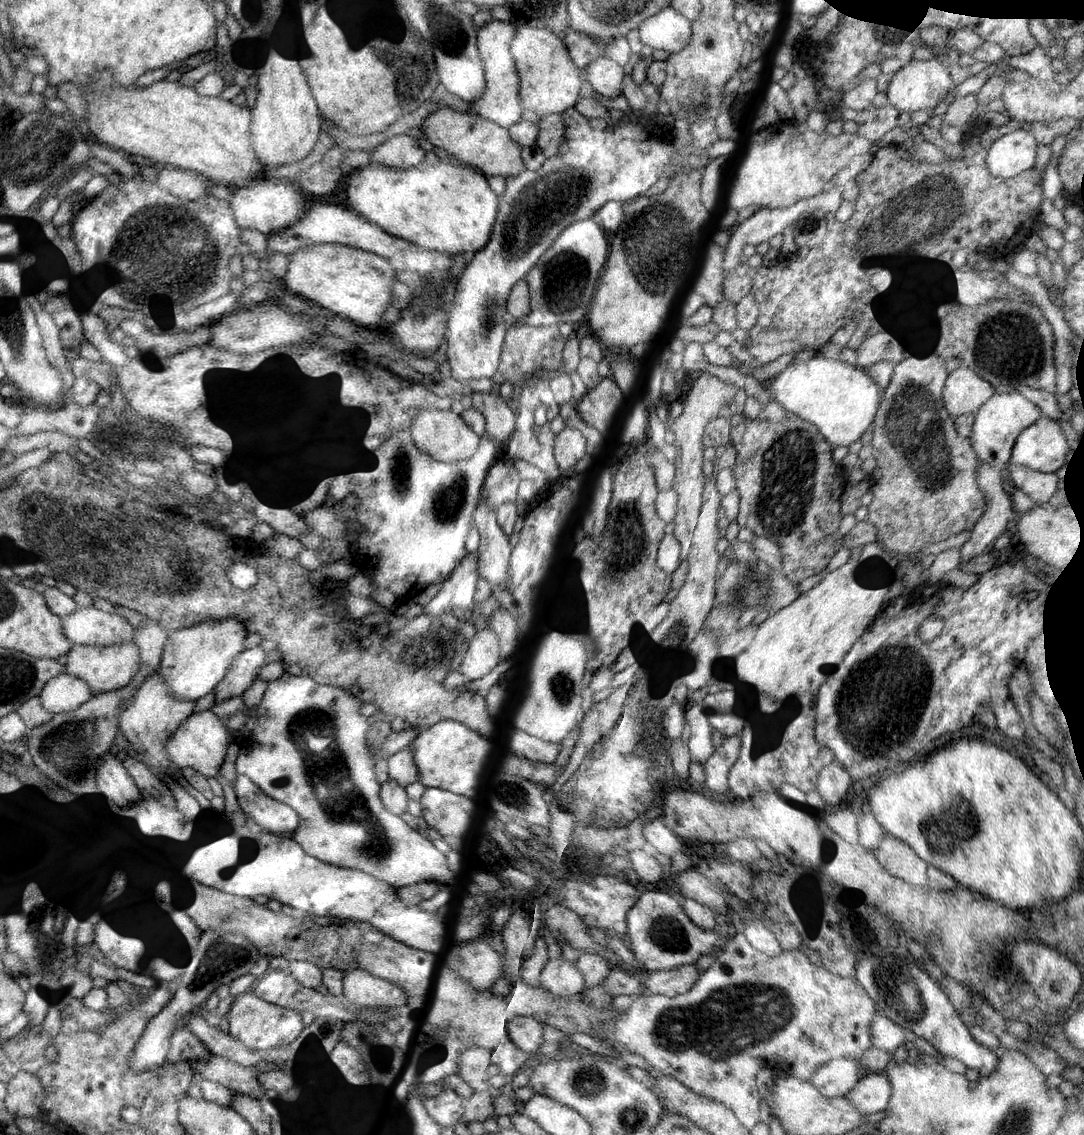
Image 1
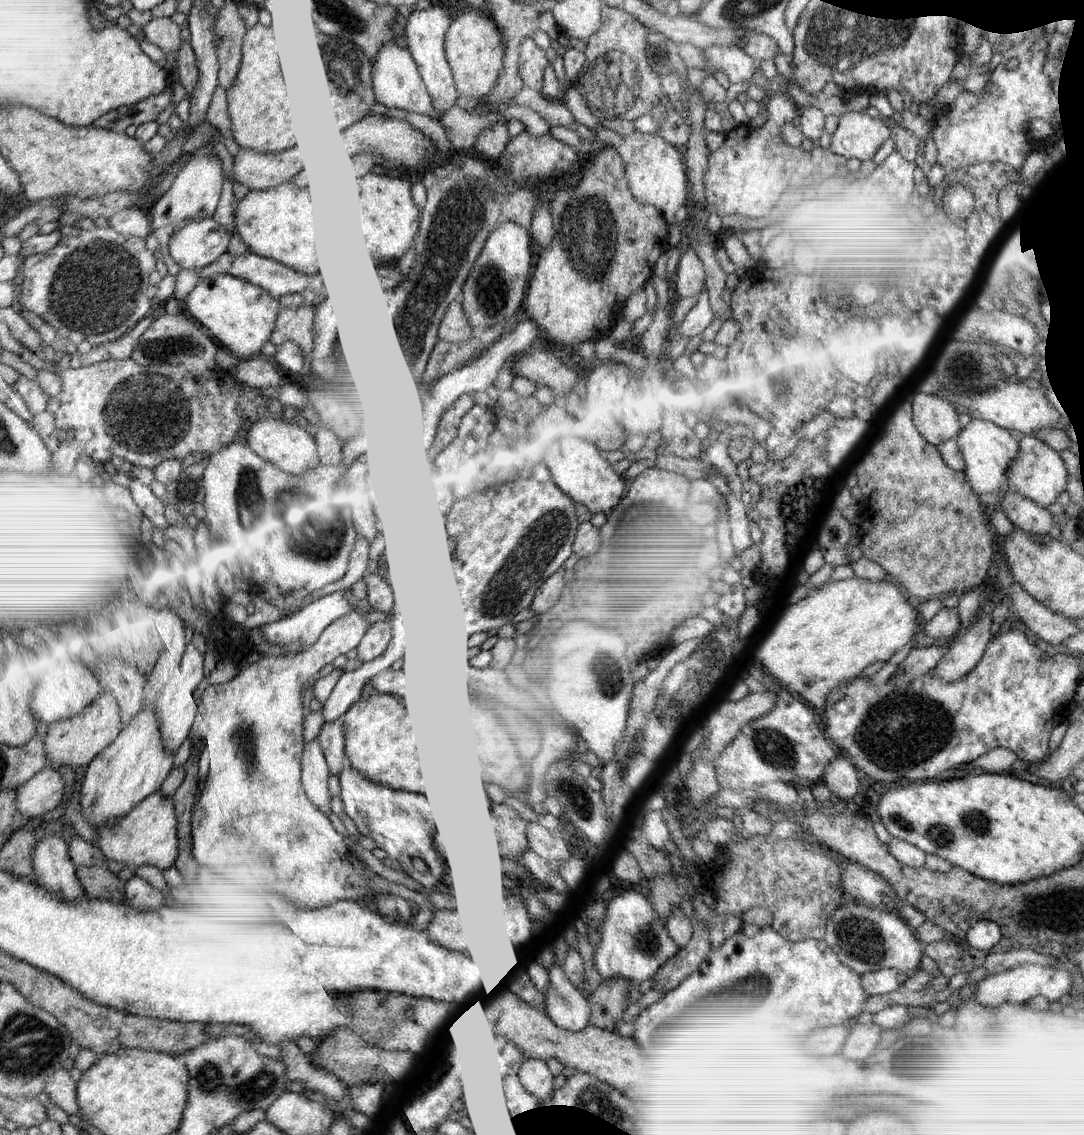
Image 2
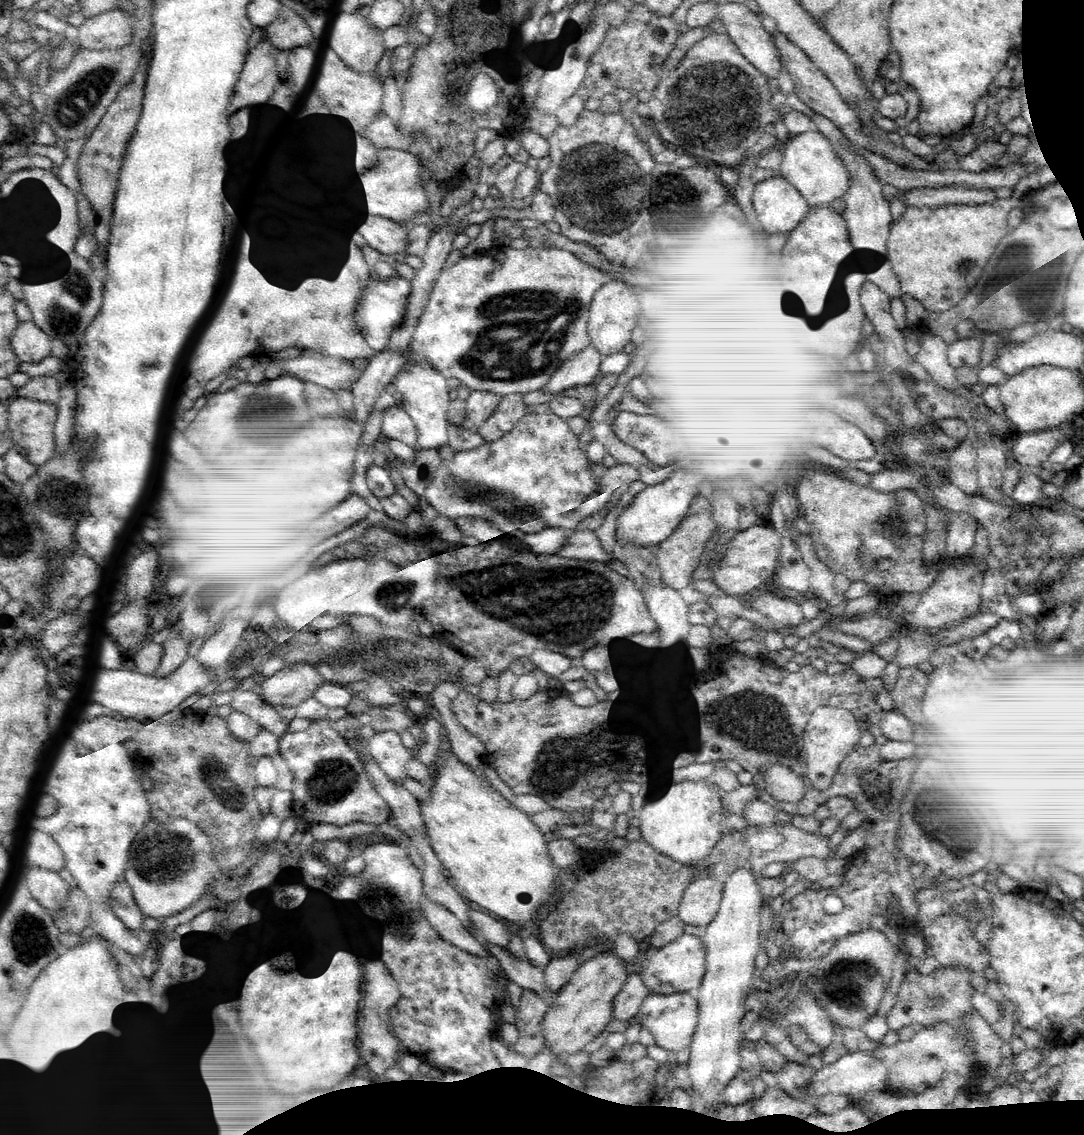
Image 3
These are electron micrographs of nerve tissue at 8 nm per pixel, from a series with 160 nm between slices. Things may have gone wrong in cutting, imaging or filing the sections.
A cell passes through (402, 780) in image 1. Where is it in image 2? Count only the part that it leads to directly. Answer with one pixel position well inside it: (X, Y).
(332, 736)

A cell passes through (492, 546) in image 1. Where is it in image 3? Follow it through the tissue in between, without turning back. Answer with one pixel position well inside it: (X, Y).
(581, 370)

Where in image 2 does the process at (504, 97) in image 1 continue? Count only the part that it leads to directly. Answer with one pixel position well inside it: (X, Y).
(426, 32)

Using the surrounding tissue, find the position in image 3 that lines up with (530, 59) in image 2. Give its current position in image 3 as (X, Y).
(1033, 445)

